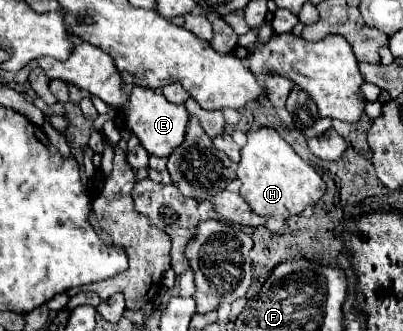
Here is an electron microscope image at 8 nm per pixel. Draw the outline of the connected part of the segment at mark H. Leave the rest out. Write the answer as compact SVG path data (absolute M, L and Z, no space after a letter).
M259 127L257 131L249 131L247 145L241 151L237 179L241 181L241 195L257 215L293 217L305 207L315 205L325 193L325 183L319 173L305 163L275 129Z

